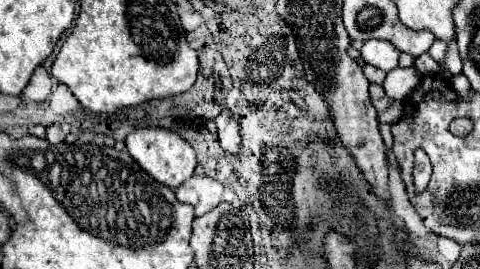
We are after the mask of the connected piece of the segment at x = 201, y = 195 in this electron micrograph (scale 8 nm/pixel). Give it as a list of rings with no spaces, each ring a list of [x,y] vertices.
[[[191,176],[175,190],[175,194],[179,202],[191,204],[195,208],[195,216],[203,216],[221,202],[223,184],[211,180],[209,176]]]

